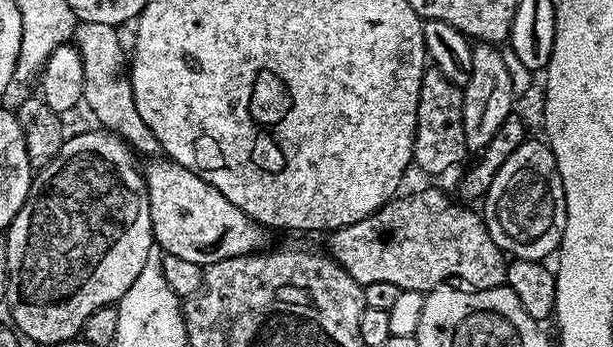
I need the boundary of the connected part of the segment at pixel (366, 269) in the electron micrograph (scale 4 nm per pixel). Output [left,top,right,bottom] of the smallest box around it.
[329,189,507,295]

